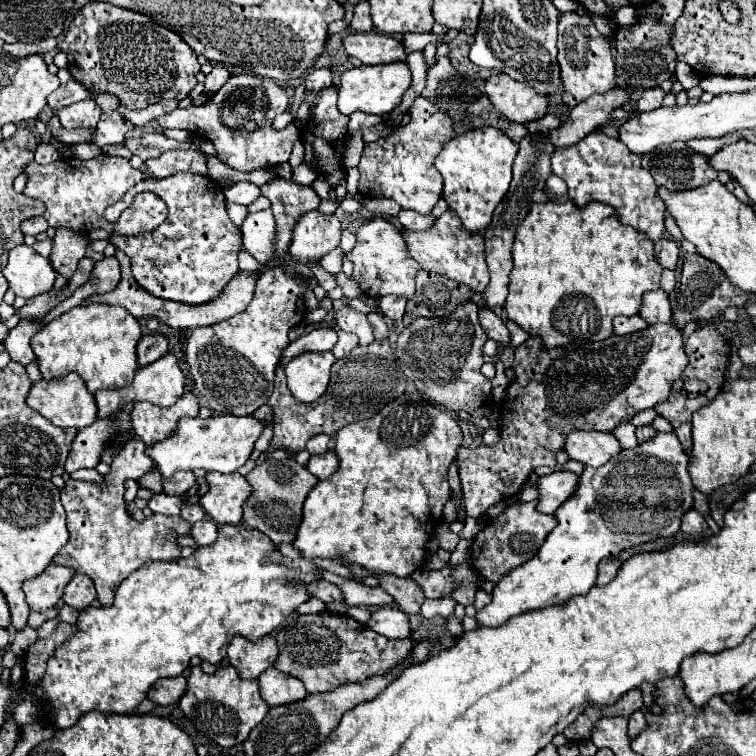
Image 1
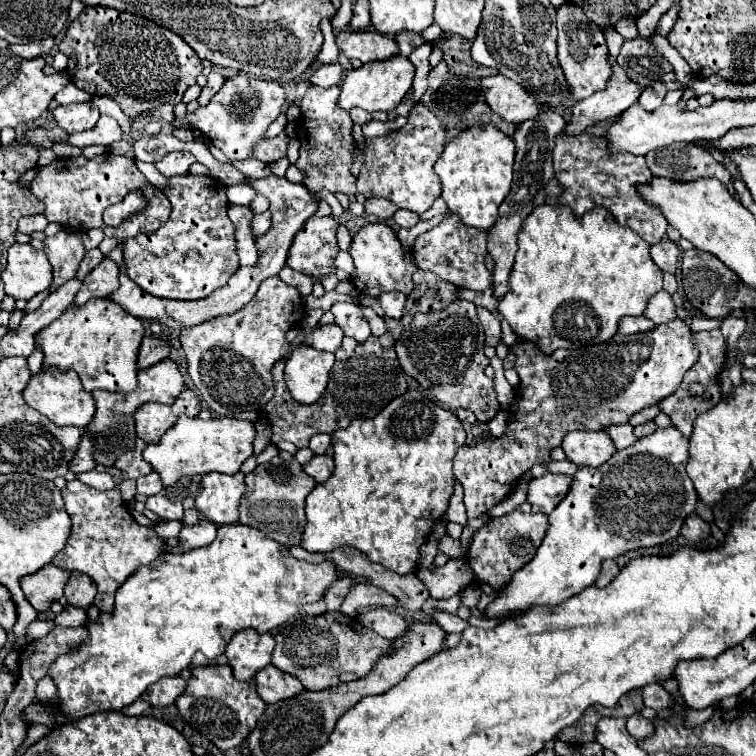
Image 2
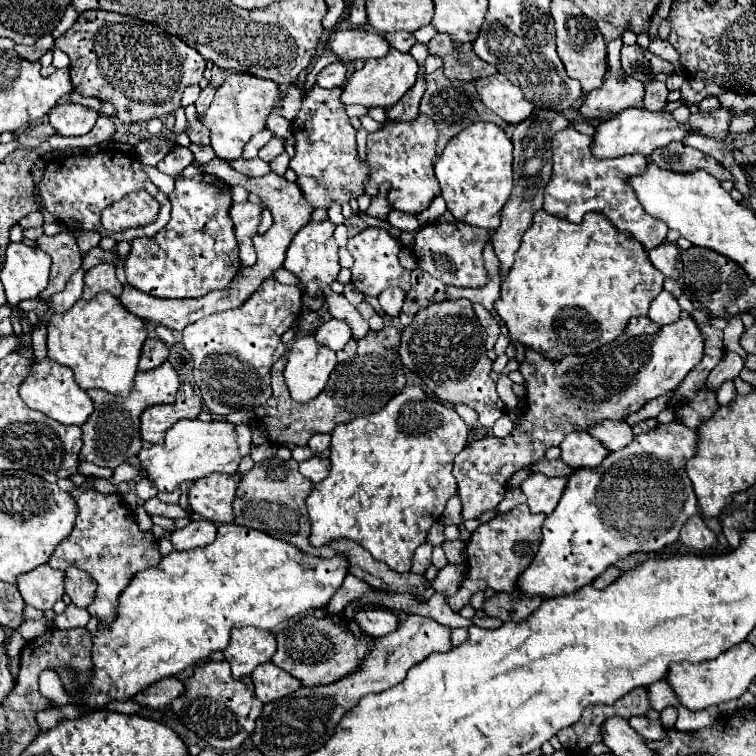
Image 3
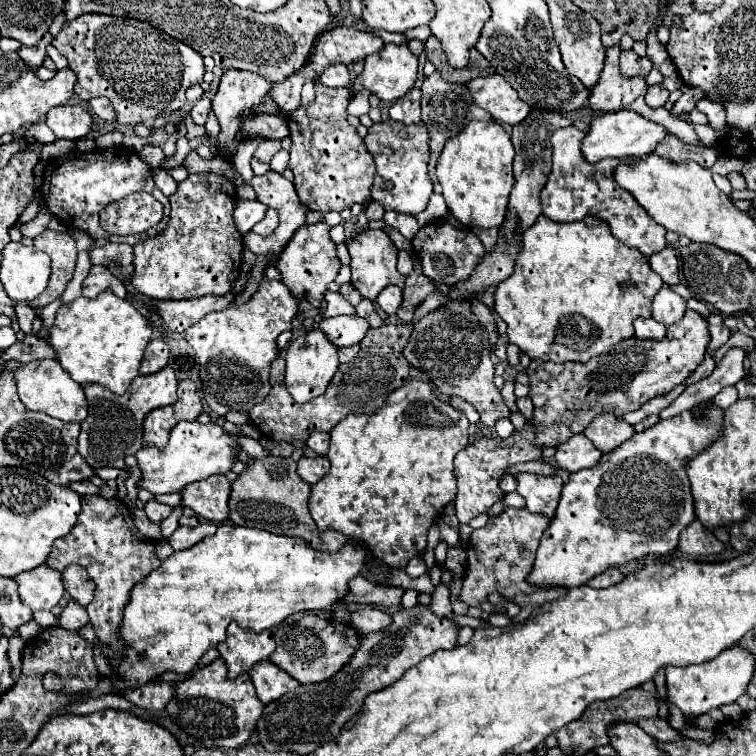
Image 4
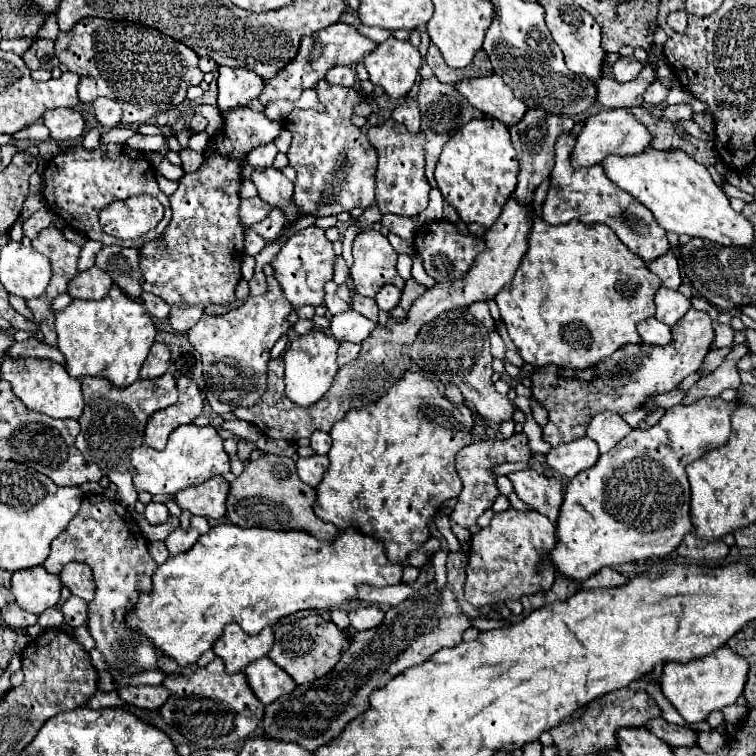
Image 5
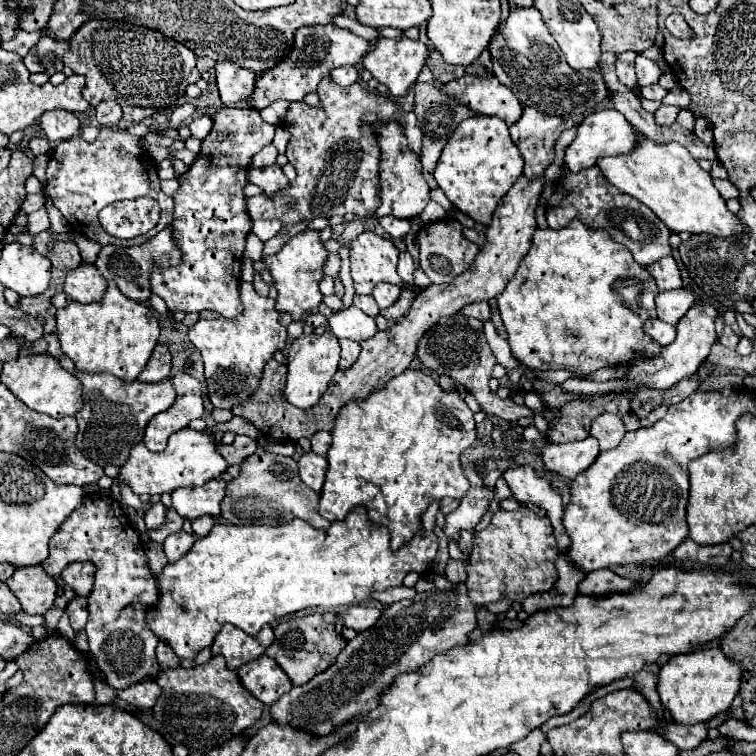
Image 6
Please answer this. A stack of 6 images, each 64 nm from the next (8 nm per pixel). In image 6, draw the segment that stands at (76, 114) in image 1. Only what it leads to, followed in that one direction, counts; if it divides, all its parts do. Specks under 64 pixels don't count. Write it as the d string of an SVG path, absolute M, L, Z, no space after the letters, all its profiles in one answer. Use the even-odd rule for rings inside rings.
M52 110L40 116L40 130L46 134L46 140L58 144L70 140L80 132L80 120L76 114L66 110Z

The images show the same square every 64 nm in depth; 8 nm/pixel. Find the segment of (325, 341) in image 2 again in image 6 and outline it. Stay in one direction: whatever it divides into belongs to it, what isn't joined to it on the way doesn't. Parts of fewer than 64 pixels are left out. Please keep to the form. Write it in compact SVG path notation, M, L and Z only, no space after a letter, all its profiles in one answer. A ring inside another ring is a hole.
M350 306L346 310L332 314L328 318L328 326L338 338L350 338L356 342L368 340L378 332L374 318L360 312L360 308L356 308L356 306Z

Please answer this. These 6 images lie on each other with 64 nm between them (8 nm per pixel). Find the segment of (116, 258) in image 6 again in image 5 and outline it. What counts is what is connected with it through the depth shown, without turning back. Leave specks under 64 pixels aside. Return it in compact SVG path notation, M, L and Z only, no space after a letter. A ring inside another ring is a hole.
M104 246L96 256L96 266L104 270L130 298L142 298L140 248Z

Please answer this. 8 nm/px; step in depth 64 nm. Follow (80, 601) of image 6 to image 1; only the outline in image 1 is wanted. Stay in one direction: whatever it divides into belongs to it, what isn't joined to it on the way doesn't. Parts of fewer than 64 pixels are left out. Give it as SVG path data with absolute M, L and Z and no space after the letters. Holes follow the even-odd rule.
M64 604L64 606L60 608L60 612L58 612L60 622L66 622L66 624L76 624L78 616L80 616L80 612L78 612L76 608L68 608L66 604Z

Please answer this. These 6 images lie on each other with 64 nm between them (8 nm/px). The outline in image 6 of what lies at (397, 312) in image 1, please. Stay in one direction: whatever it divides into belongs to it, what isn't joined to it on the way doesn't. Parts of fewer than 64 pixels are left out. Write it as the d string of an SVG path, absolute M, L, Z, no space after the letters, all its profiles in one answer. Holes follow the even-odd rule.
M388 282L376 284L376 288L372 290L372 296L374 296L374 300L378 302L380 310L382 310L382 308L388 308L388 306L392 306L392 304L398 300L398 296L400 296L400 286L394 286L394 284L388 284Z

